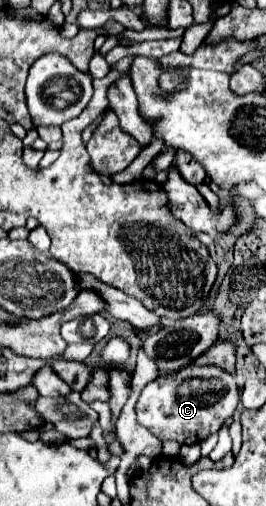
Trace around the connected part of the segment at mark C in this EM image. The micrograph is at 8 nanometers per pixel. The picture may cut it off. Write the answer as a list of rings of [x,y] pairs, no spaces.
[[[192,366],[148,382],[136,402],[136,416],[160,440],[172,438],[180,444],[200,444],[218,432],[226,418],[234,416],[238,404],[236,380],[216,366]]]

